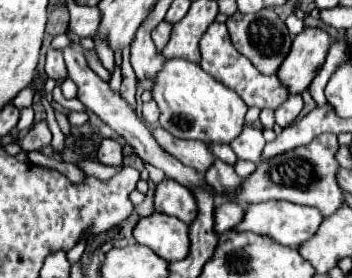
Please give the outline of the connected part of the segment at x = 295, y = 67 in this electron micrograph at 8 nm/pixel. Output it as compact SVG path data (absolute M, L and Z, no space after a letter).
M305 28L295 36L291 52L279 68L279 78L291 94L303 92L321 70L331 46L331 36L323 28Z

